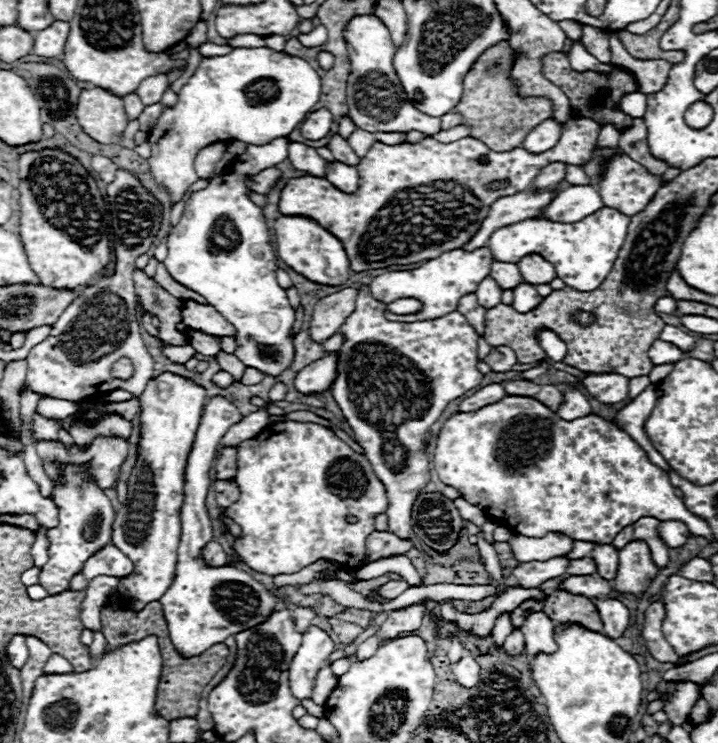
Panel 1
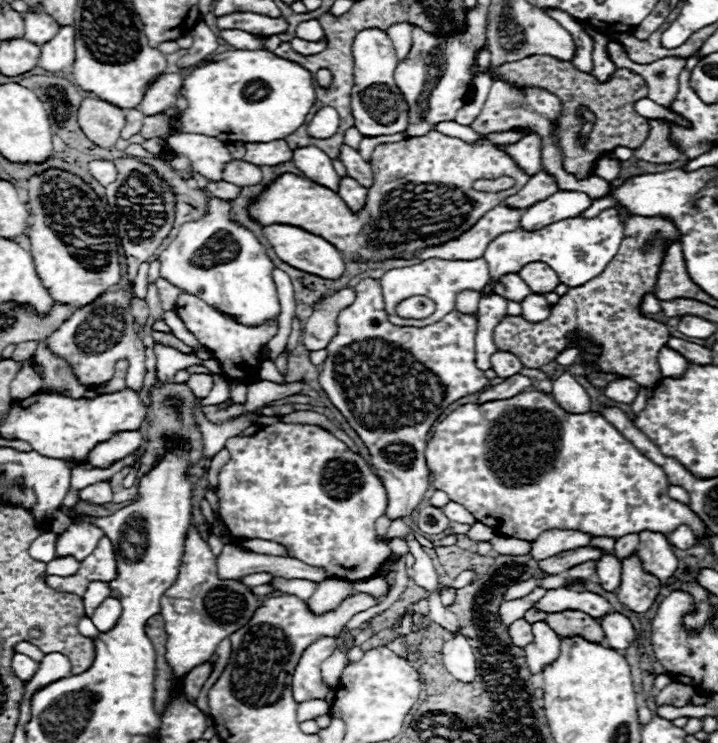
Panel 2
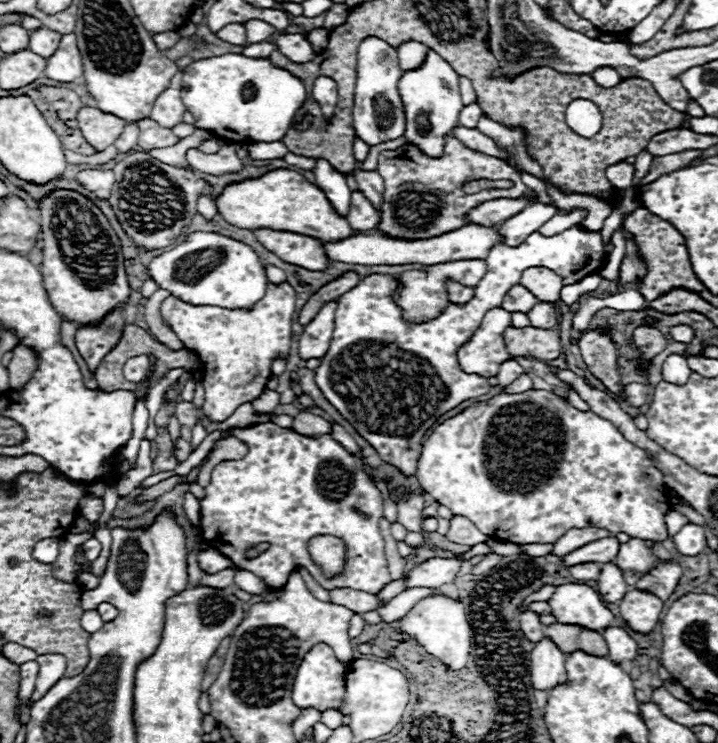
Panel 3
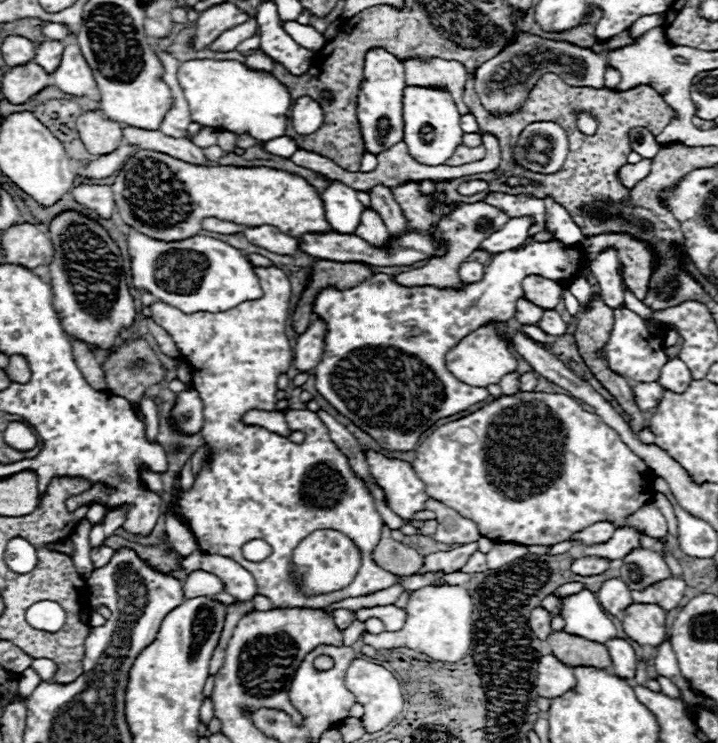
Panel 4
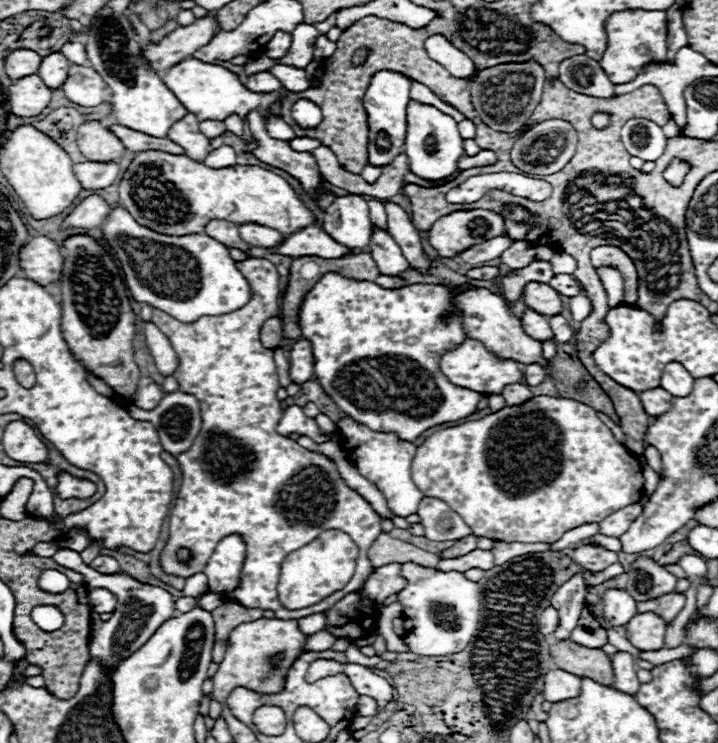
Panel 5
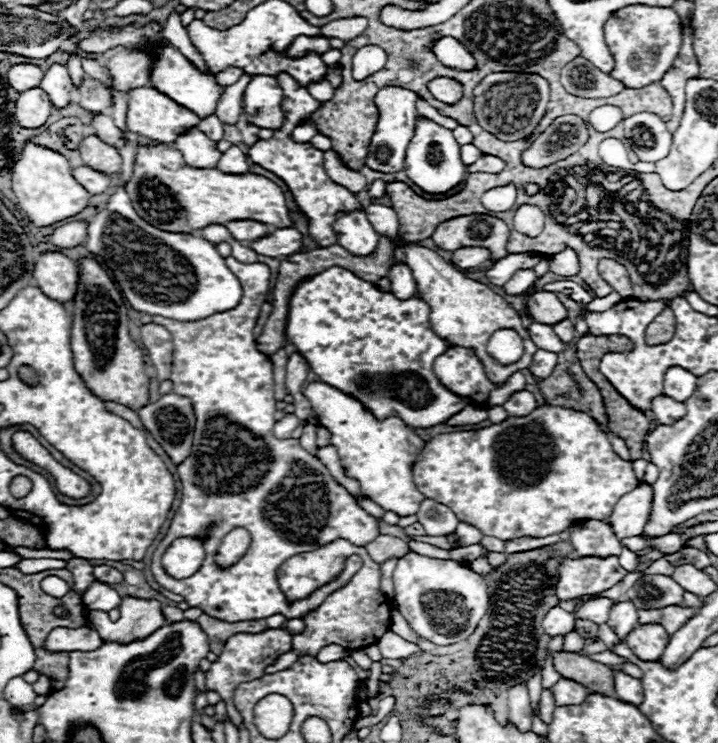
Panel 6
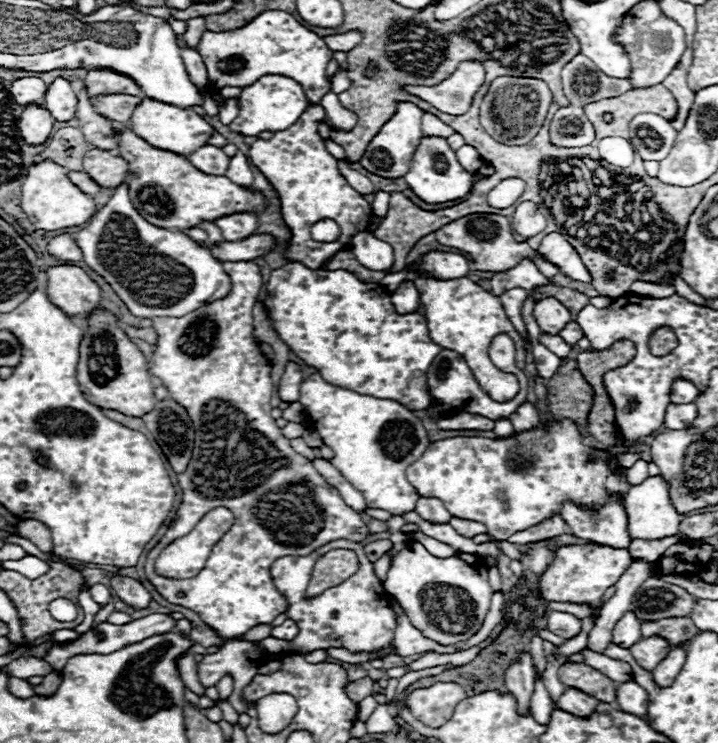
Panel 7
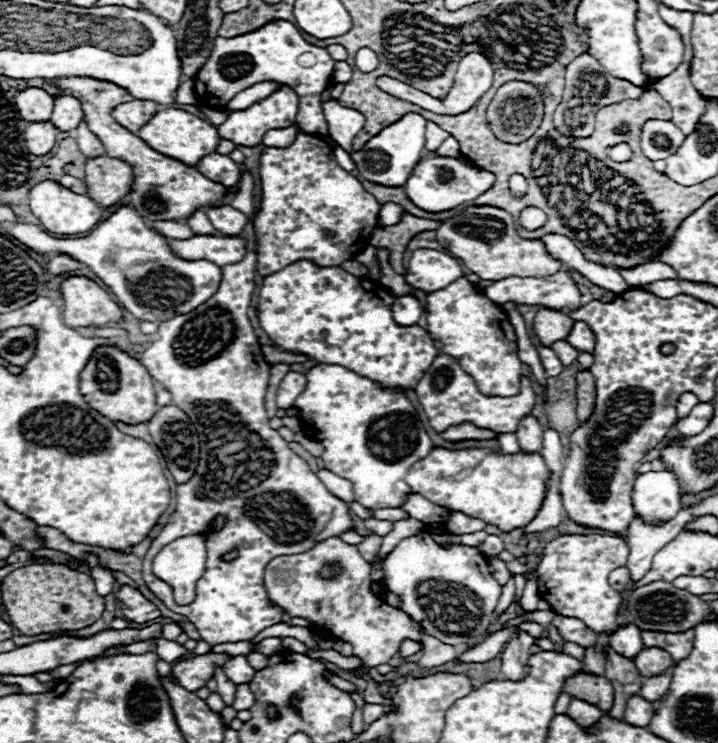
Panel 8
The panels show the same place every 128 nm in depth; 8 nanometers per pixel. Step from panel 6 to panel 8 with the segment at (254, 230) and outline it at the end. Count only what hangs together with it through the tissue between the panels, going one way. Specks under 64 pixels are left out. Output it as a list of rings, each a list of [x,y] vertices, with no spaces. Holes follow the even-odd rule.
[[[216,206],[216,208],[208,208],[206,210],[208,220],[212,222],[212,226],[220,232],[220,234],[240,234],[240,230],[246,226],[248,218],[240,212],[234,210],[232,206]]]

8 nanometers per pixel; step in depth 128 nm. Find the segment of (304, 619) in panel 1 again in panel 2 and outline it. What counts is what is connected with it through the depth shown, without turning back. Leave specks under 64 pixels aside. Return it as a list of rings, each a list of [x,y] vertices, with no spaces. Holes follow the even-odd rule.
[[[324,580],[324,582],[318,584],[318,590],[306,602],[308,602],[308,606],[316,614],[322,614],[326,610],[332,610],[344,598],[354,596],[354,594],[356,594],[356,590],[350,586],[350,582],[344,582],[344,580]]]

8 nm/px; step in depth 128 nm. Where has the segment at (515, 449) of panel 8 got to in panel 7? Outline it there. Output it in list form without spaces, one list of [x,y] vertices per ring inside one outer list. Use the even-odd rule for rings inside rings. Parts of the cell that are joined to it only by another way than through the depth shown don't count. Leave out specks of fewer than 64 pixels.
[[[502,418],[502,422],[496,422],[494,432],[496,432],[496,436],[498,436],[498,438],[510,438],[510,436],[514,436],[512,422],[510,422],[510,420],[506,420],[506,418]]]

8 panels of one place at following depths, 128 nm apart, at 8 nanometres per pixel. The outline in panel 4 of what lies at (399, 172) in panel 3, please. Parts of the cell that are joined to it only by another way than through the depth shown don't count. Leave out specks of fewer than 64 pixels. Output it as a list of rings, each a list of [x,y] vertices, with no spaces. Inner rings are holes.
[[[458,146],[458,150],[452,154],[450,162],[446,162],[446,164],[448,166],[460,166],[460,164],[466,164],[466,162],[472,162],[472,160],[482,160],[484,156],[486,156],[484,146],[478,146],[478,148]],[[418,180],[406,182],[404,186],[398,186],[392,190],[396,202],[400,204],[400,208],[404,210],[404,216],[408,218],[408,224],[416,230],[428,232],[430,226],[434,222],[438,222],[438,218],[442,218],[446,212],[454,210],[456,206],[448,206],[448,208],[434,208],[430,212],[430,198],[422,196],[418,192]],[[490,194],[486,198],[488,204],[492,204],[494,208],[502,210],[504,214],[508,214],[510,218],[524,218],[530,216],[534,218],[532,226],[530,226],[530,236],[542,232],[544,228],[544,216],[546,216],[546,208],[544,202],[538,198],[530,198],[530,196],[510,196],[510,194]]]

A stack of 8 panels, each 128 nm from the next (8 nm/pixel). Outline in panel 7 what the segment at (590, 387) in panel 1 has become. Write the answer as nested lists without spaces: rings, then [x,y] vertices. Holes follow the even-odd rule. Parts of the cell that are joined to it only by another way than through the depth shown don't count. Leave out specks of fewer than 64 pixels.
[[[694,402],[686,404],[686,406],[670,404],[666,410],[666,424],[664,426],[670,430],[682,430],[682,428],[688,428],[696,418],[698,418],[698,408]]]

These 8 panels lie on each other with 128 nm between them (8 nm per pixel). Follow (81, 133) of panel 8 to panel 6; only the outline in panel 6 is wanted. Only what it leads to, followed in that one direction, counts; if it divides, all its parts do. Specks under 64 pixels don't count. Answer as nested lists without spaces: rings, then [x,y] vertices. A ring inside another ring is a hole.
[[[72,54],[72,58],[68,60],[68,74],[70,74],[70,78],[72,78],[72,82],[74,82],[74,86],[76,86],[76,88],[78,88],[78,86],[82,84],[82,80],[88,76],[88,74],[82,70],[80,56]],[[102,114],[94,116],[94,118],[92,118],[92,128],[94,128],[94,134],[96,134],[102,142],[106,142],[106,144],[110,144],[110,146],[116,146],[116,148],[122,148],[122,146],[124,146],[122,132],[118,130],[118,126],[114,124],[114,120],[112,120],[110,116],[102,116]]]

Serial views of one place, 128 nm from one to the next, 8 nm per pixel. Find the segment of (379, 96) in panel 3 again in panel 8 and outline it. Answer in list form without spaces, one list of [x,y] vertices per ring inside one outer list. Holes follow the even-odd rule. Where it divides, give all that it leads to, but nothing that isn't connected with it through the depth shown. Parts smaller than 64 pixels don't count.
[[[406,114],[398,122],[386,126],[378,136],[370,138],[362,150],[354,152],[350,146],[346,146],[344,150],[350,152],[350,158],[354,160],[356,170],[360,172],[362,178],[374,184],[400,188],[406,184],[414,166],[420,162],[424,154],[424,142],[426,142],[424,132],[426,132],[426,120],[420,114]]]

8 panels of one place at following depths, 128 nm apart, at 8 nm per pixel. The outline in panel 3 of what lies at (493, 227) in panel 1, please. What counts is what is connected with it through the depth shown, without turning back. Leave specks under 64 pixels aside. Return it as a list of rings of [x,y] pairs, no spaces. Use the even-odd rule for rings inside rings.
[[[470,224],[458,230],[452,230],[452,232],[434,236],[434,238],[422,238],[422,240],[398,240],[398,238],[390,238],[380,232],[354,234],[338,242],[322,242],[322,248],[328,260],[346,262],[346,264],[362,264],[362,266],[424,264],[424,266],[432,266],[432,264],[444,264],[452,260],[472,260],[472,258],[484,260],[496,242],[498,242],[498,226],[484,228],[484,226]]]

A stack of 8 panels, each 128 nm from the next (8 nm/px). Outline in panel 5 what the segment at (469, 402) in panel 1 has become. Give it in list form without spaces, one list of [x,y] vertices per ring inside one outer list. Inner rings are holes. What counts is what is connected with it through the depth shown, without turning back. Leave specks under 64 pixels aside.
[[[528,364],[524,370],[524,380],[528,386],[538,386],[546,378],[546,370],[540,364]]]

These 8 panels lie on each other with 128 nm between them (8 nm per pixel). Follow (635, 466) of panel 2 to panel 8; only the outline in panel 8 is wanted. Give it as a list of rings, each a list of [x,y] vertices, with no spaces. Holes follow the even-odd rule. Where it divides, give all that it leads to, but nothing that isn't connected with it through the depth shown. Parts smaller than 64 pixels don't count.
[[[434,448],[426,458],[408,470],[406,484],[414,494],[444,506],[450,512],[464,512],[502,530],[514,530],[526,526],[540,510],[544,500],[544,480],[548,476],[550,472],[538,454],[498,456],[486,448]]]

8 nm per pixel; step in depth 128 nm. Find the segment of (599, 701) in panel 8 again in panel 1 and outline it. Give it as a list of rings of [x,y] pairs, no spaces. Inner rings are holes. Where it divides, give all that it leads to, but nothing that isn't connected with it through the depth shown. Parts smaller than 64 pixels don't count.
[[[554,590],[544,602],[546,616],[556,624],[580,624],[586,630],[602,632],[602,620],[594,602],[586,596],[574,596]]]

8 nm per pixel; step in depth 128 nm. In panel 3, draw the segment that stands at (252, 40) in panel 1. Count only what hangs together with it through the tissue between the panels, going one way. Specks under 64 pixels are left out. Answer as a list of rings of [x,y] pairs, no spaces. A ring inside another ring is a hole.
[[[244,24],[224,26],[218,32],[218,38],[228,42],[228,44],[234,44],[234,46],[246,46],[246,28],[244,28]]]

